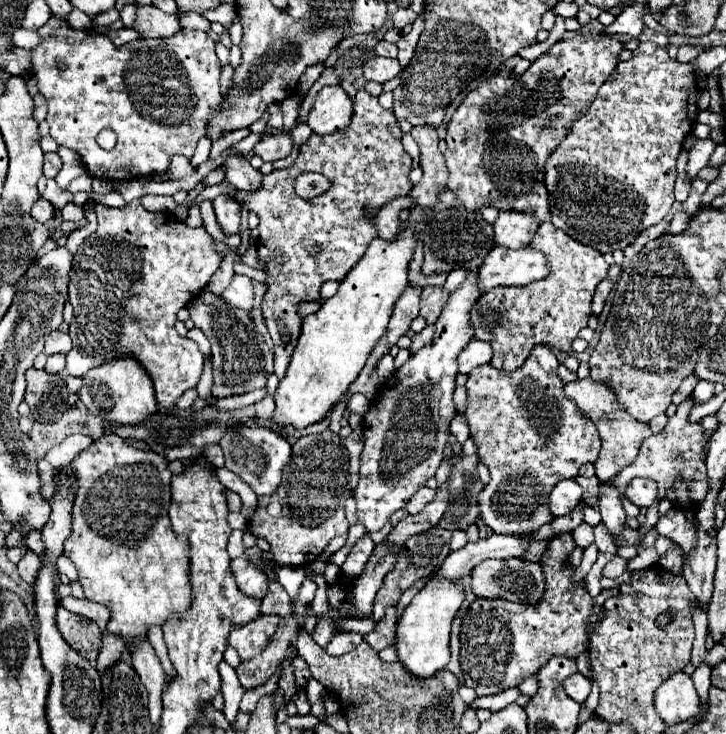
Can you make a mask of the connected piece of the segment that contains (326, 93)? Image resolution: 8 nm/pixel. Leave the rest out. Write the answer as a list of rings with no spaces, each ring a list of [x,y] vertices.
[[[340,85],[322,87],[308,115],[308,125],[316,135],[342,131],[352,121],[352,101]]]

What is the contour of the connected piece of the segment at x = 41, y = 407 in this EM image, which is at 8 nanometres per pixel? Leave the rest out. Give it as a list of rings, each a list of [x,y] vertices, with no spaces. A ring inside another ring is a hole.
[[[30,367],[26,371],[26,403],[30,407],[30,415],[44,423],[50,419],[50,413],[56,415],[56,411],[62,411],[66,405],[68,389],[60,375],[50,375],[46,371],[38,371]]]

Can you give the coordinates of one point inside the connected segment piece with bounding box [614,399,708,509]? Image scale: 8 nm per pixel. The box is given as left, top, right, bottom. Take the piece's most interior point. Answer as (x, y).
(674, 459)

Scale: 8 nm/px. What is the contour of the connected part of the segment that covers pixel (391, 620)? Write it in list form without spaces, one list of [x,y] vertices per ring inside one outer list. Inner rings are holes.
[[[390,607],[386,611],[386,617],[378,621],[378,629],[372,635],[366,635],[366,641],[374,647],[374,651],[380,651],[388,647],[396,637],[396,607]]]

